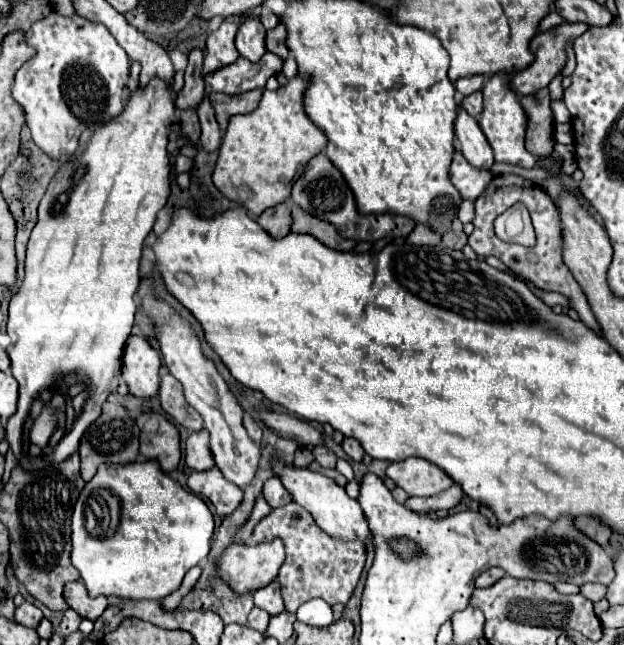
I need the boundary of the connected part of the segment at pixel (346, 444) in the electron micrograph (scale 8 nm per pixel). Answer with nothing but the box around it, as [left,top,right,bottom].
[342,438,364,462]

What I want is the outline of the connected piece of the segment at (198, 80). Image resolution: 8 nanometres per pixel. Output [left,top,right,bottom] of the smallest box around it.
[176,50,206,110]

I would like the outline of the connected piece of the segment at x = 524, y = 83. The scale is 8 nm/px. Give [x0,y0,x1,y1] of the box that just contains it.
[510,24,588,96]

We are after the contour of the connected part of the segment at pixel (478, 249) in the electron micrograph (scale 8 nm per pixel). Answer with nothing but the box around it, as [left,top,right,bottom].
[468,174,600,332]

